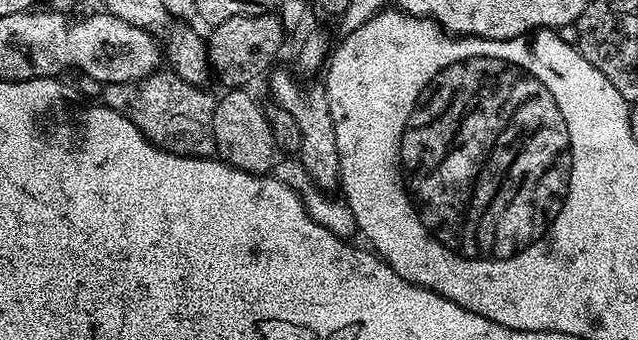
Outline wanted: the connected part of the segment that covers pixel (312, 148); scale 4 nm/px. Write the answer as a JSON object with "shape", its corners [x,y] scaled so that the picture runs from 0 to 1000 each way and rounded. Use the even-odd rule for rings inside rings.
{"shape":[[[433,203],[420,218],[422,274],[428,282],[426,300],[444,315],[444,326],[462,338],[462,362],[469,362],[472,388],[469,471],[478,497],[478,518],[505,562],[527,559],[534,529],[531,421],[525,421],[525,362],[519,350],[519,303],[509,276],[508,247],[470,250],[466,241],[464,212],[459,218],[447,203]]]}

